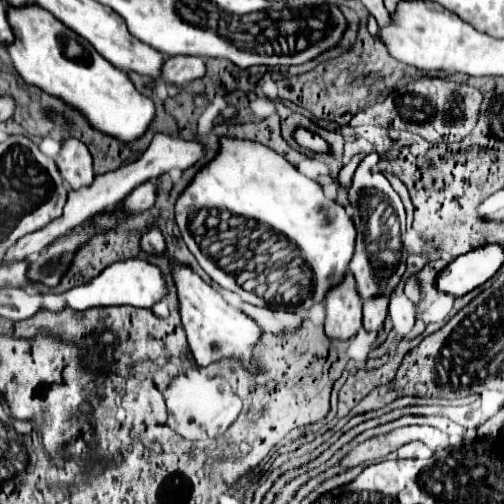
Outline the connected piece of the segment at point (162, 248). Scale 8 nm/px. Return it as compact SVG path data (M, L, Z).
M150 227L140 239L140 247L150 255L160 255L162 257L166 253L166 241L164 241L164 235L162 235L160 227Z

